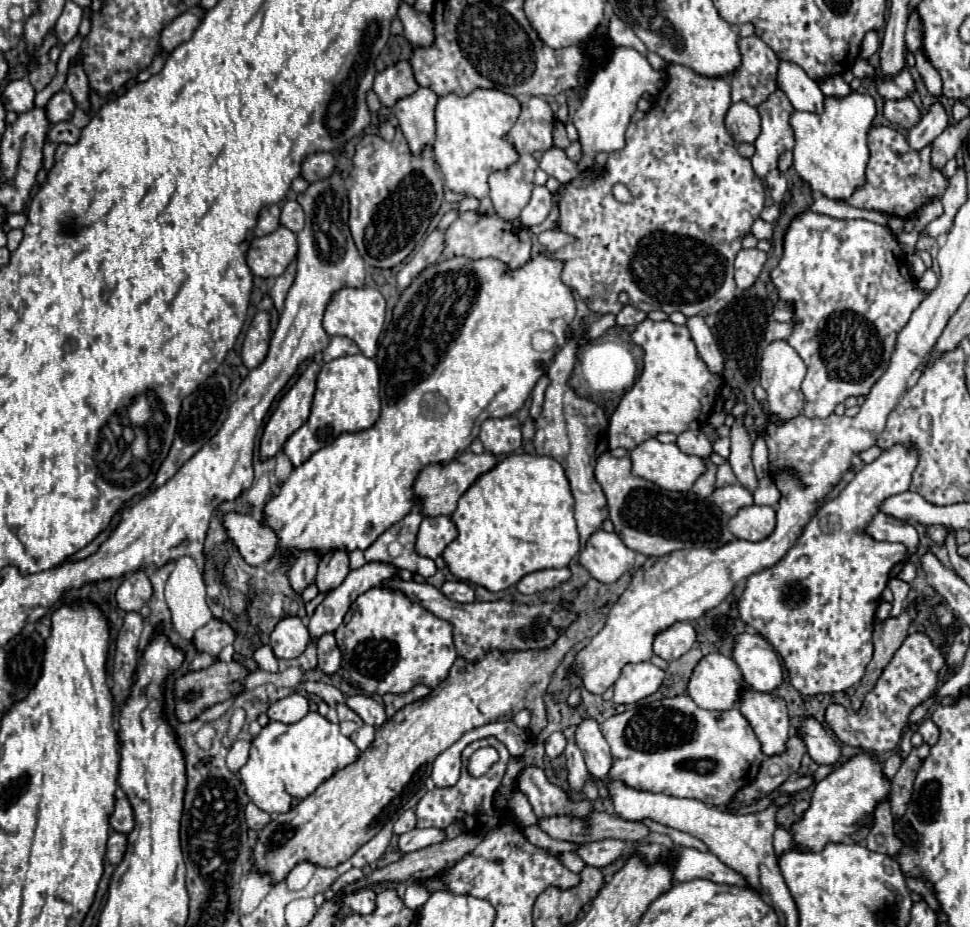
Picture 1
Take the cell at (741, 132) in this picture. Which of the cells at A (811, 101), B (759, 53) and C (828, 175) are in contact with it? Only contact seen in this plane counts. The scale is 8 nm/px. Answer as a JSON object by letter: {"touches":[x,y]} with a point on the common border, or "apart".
{"A":"apart","B":{"touches":[746,103]},"C":"apart"}

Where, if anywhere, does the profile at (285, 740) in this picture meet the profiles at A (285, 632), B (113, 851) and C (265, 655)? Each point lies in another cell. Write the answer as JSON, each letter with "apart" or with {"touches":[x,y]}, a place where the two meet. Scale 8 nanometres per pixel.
{"A":"apart","B":"apart","C":"apart"}

